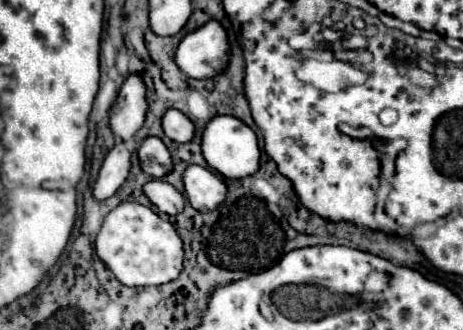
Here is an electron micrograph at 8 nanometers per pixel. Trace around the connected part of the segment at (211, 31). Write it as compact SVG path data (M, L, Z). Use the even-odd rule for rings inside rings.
M209 20L181 40L175 62L189 78L213 78L217 76L217 72L209 62L229 62L229 54L231 44L225 28L217 20Z

